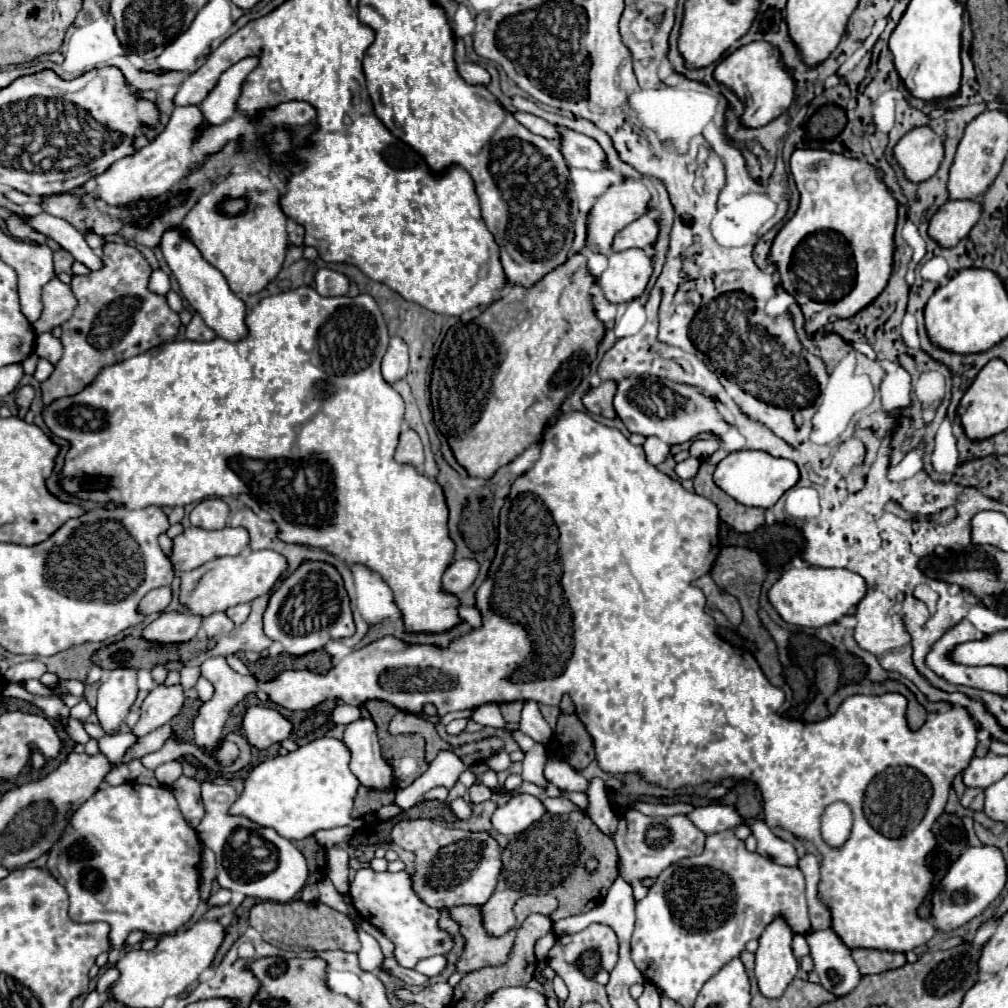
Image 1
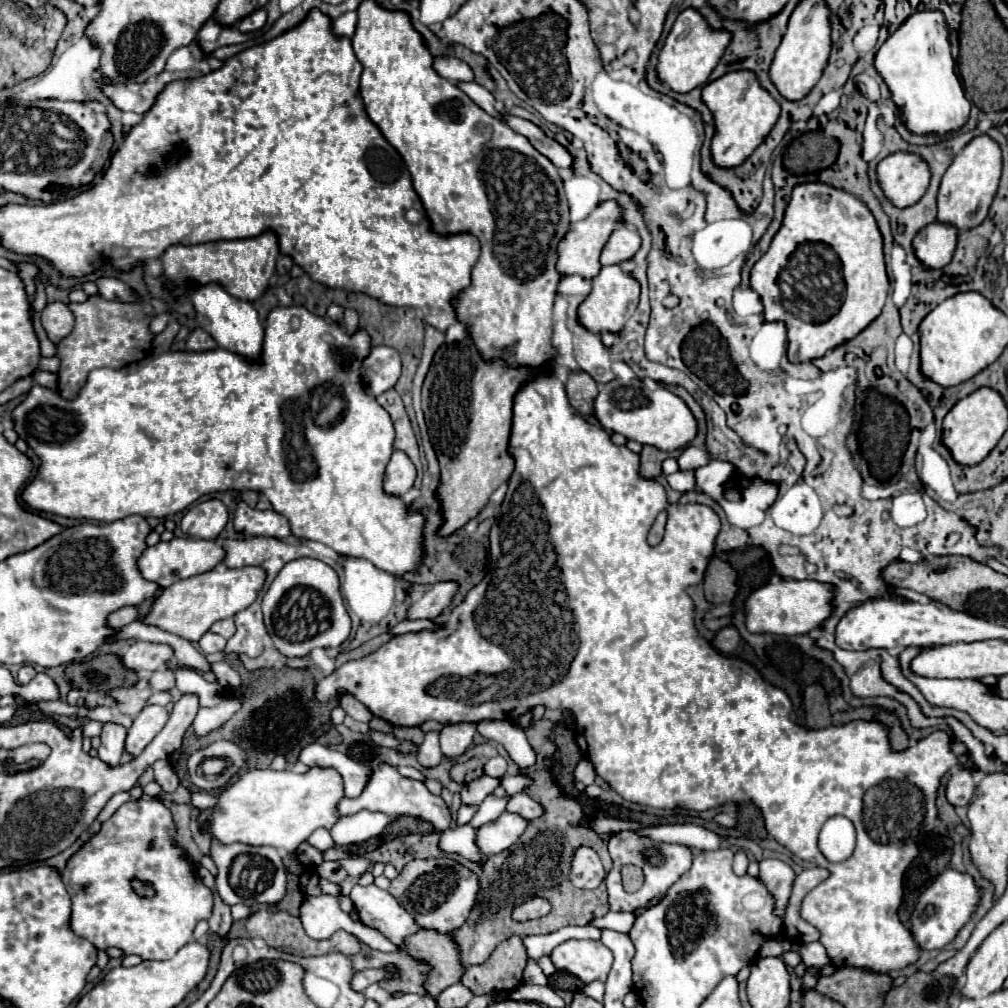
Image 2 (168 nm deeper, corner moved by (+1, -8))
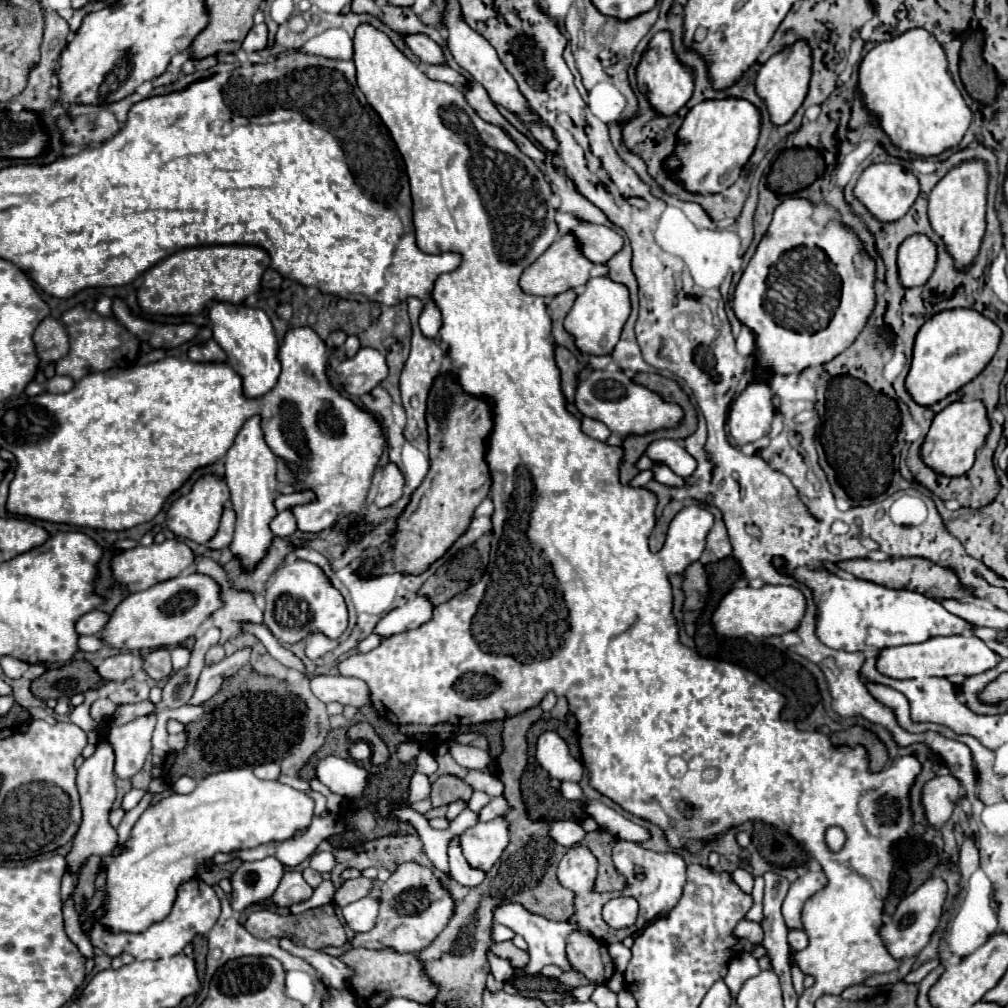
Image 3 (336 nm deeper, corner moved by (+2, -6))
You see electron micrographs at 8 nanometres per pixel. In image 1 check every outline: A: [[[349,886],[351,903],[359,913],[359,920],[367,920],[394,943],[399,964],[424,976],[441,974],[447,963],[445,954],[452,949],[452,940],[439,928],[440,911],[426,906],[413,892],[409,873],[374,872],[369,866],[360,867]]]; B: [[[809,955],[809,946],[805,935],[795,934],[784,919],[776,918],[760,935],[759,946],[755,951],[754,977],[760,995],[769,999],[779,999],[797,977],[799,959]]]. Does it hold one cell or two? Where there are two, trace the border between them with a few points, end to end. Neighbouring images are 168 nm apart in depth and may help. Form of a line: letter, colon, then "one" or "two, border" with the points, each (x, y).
A: two, border (444, 955), (434, 954), (422, 957), (413, 968)
B: two, border (795, 934), (791, 938), (791, 950), (798, 959)

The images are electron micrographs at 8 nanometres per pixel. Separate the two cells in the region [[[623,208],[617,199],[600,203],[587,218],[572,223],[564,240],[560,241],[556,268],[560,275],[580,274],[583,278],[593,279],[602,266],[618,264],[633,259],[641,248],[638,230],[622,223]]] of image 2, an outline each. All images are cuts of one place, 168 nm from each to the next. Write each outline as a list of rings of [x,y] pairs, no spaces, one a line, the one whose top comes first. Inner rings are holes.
[[[609,199],[600,203],[587,218],[572,223],[564,240],[560,241],[556,260],[556,268],[560,275],[580,274],[583,278],[593,279],[601,271],[601,252],[607,244],[616,226],[622,225],[623,208],[617,199]]]
[[[618,225],[603,247],[600,257],[601,265],[609,266],[633,259],[639,248],[641,248],[641,240],[638,230],[628,225]]]

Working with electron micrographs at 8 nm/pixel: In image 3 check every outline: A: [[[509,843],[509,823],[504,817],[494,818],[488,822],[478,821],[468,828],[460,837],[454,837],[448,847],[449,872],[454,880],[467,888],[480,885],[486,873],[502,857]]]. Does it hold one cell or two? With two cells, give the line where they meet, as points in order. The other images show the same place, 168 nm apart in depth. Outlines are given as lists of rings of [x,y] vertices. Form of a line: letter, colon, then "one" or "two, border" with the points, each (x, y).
A: two, border (459, 837), (459, 845), (464, 858), (471, 865), (485, 873)

